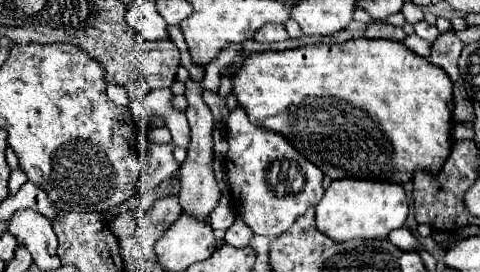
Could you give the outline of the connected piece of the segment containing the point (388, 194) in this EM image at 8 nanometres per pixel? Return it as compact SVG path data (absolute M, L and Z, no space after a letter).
M339 179L327 187L315 211L317 229L335 241L385 239L393 229L403 227L409 213L409 203L401 185L365 179Z

